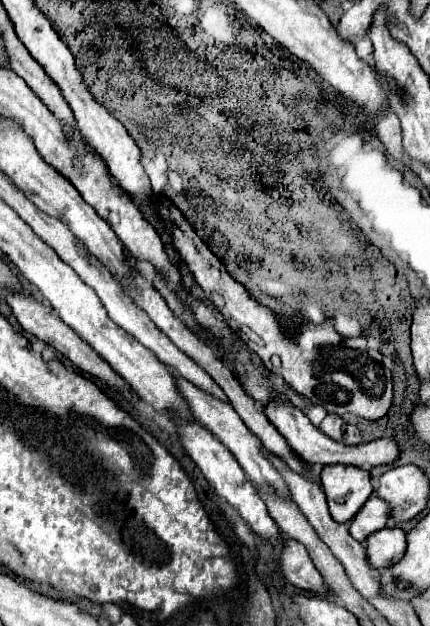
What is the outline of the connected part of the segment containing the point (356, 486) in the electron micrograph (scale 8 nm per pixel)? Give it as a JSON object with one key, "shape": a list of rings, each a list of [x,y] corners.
{"shape":[[[344,464],[324,466],[320,484],[326,492],[330,514],[340,524],[350,522],[374,492],[368,470]]]}

